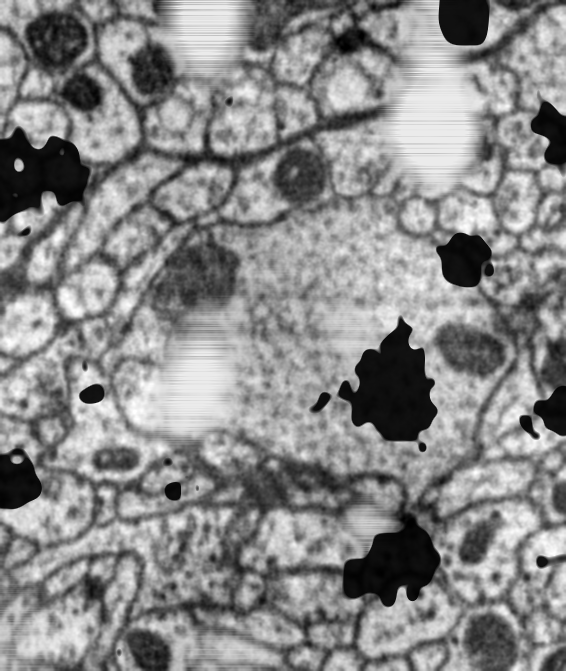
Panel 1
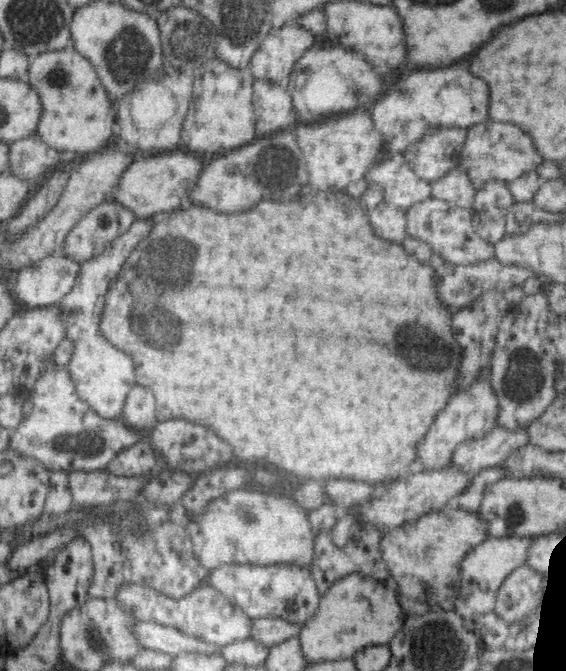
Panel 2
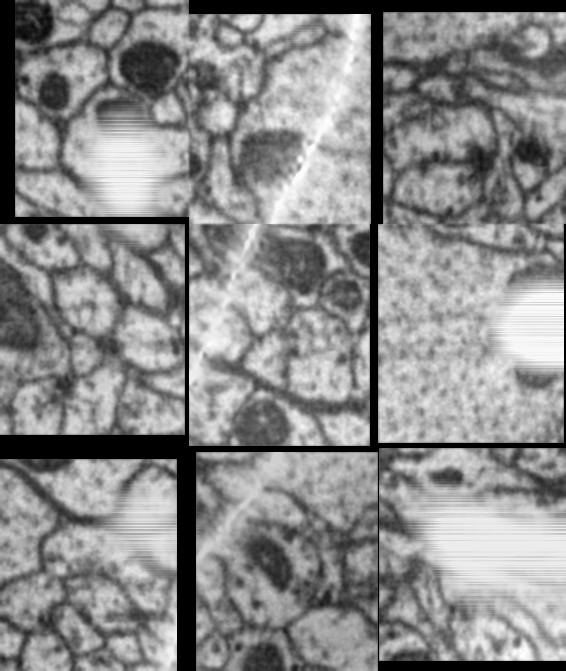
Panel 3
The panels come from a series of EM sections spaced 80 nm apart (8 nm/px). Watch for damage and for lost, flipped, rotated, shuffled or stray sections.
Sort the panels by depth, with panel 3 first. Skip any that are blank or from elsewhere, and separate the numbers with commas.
3, 1, 2

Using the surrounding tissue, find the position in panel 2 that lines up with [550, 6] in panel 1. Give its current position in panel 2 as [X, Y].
[534, 15]

